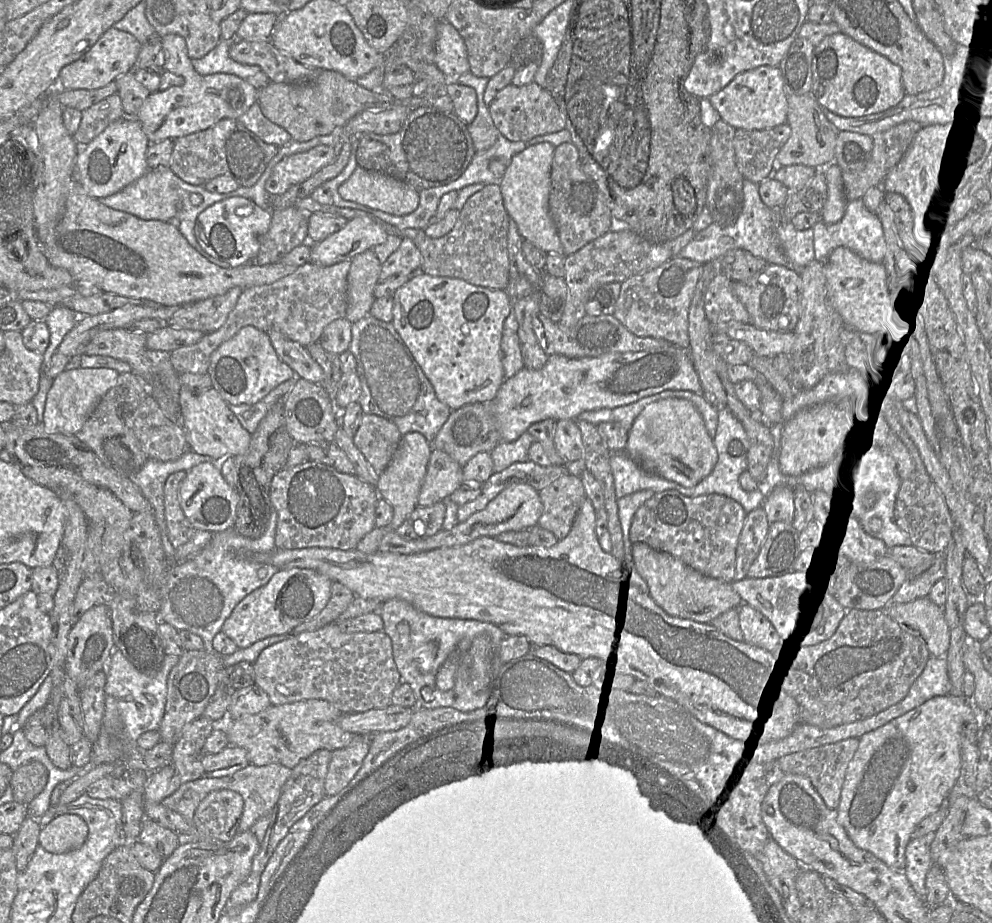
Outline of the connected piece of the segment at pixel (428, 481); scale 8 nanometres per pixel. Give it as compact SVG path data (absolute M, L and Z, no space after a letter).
M433 448L417 506L426 507L447 500L462 483L462 467L447 453Z

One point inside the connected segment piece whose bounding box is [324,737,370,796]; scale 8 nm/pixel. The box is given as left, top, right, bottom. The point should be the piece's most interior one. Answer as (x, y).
(345, 762)

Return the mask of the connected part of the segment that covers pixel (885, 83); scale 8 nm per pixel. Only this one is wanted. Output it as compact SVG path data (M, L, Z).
M839 31L825 37L814 48L809 94L814 96L824 111L857 118L897 105L906 93L898 65Z

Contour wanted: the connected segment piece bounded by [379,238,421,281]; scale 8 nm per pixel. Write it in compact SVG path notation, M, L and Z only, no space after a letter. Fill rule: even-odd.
M402 238L398 249L382 264L379 281L397 274L414 274L420 271L421 253L412 240Z

